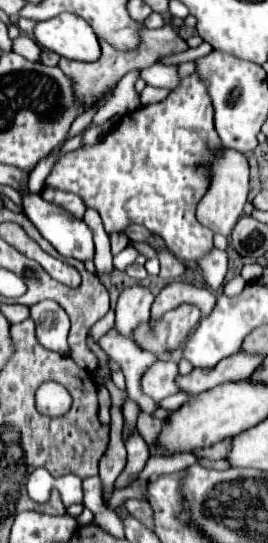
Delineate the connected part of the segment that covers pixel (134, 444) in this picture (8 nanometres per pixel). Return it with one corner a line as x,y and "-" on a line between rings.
134,431
134,435
128,437
128,441
126,441
126,451
128,451
128,463
126,463
124,473
122,473
122,475
118,477
118,481
116,481
116,489
126,487
126,485
132,481
132,477
136,477
136,475
144,469
148,457
150,457
148,445
146,445
146,441
138,435
138,431

